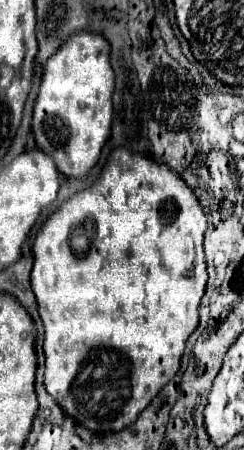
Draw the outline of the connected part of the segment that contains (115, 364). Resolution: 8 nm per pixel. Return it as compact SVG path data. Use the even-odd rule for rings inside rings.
M118 154L118 158L110 160L96 184L84 192L78 192L62 208L52 214L38 238L34 242L34 268L32 268L32 292L38 302L40 318L46 326L44 338L44 354L46 354L46 376L44 384L48 394L58 402L58 406L66 412L66 416L74 418L80 426L96 432L96 434L110 434L130 426L138 414L152 402L152 398L162 390L164 384L180 368L180 358L184 354L186 340L196 330L200 322L200 298L206 286L206 258L204 258L204 232L206 232L206 216L196 198L196 194L186 186L186 182L172 172L166 164L152 160L150 156L142 154Z

